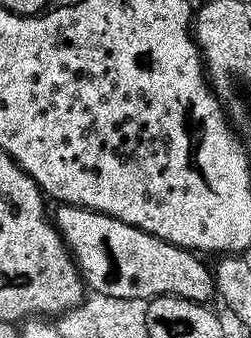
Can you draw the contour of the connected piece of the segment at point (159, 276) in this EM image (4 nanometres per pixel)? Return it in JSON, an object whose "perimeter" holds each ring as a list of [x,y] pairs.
{"perimeter":[[[58,206],[55,222],[73,253],[81,278],[88,290],[116,299],[152,301],[160,295],[178,295],[202,305],[215,295],[215,275],[201,264],[202,256],[184,247],[176,247],[146,231],[135,229],[109,215],[82,207]]]}

